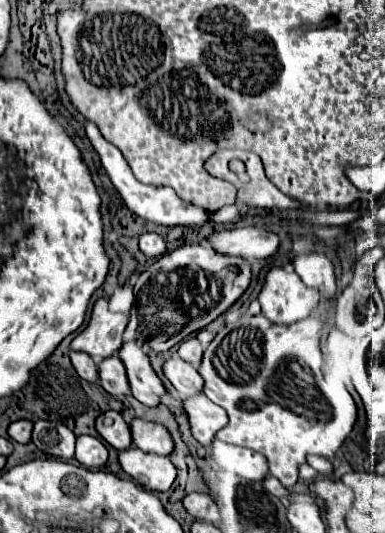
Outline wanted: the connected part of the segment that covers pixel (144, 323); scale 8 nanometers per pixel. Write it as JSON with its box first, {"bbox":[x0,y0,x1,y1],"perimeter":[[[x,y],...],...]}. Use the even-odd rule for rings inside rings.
{"bbox":[124,245,252,353],"perimeter":[[[184,245],[160,257],[136,281],[136,303],[130,311],[130,323],[124,339],[144,339],[156,353],[188,339],[194,331],[204,329],[228,307],[232,307],[252,281],[252,265],[244,257],[222,255],[210,245]],[[152,307],[160,307],[152,317]]]}

